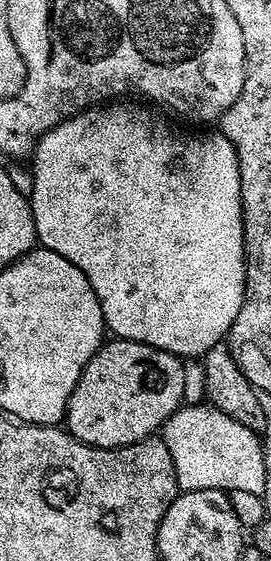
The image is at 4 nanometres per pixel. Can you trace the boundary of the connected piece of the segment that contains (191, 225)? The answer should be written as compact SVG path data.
M105 102L100 106L86 108L83 112L77 112L75 115L66 118L62 124L56 124L51 130L47 130L47 134L43 134L37 139L37 144L33 148L33 155L31 157L31 163L33 163L33 189L28 189L27 192L29 209L33 212L33 221L35 222L35 230L37 231L36 243L55 254L63 254L63 258L67 258L67 262L71 262L71 266L79 266L79 270L83 270L87 282L91 282L91 290L95 290L95 298L99 298L99 302L101 303L106 329L116 339L143 342L147 346L155 346L159 350L182 358L188 358L188 356L197 356L196 358L204 357L205 352L211 350L211 346L222 343L228 337L229 332L233 329L235 318L245 301L245 218L241 214L241 179L239 178L239 162L235 154L235 146L231 146L229 139L226 136L222 136L220 131L217 130L205 132L202 136L196 136L193 132L180 132L179 129L172 128L159 113L152 112L148 108L148 106L150 107L148 103L145 103L146 105L117 103L121 102Z

